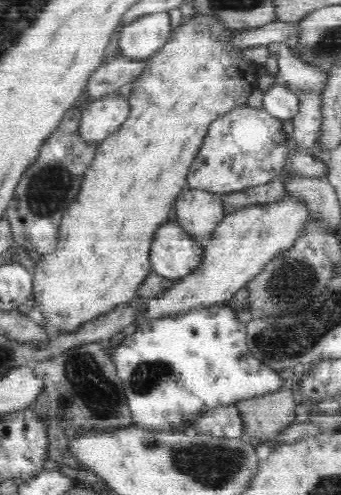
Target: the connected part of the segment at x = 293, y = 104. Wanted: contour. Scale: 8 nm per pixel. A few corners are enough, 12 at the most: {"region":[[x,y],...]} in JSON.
{"region":[[283,83],[264,93],[263,108],[285,121],[300,109],[298,96]]}

